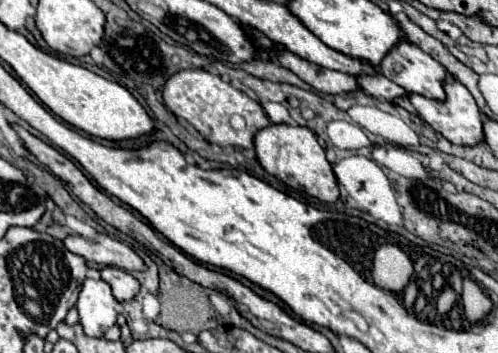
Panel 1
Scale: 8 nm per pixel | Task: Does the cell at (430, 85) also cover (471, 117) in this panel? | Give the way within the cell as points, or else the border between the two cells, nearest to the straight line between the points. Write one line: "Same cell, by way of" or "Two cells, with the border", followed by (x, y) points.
Two cells, with the border (409, 95), (419, 94), (421, 97), (429, 98), (433, 101), (445, 102), (446, 91), (444, 90), (444, 84), (454, 80)

